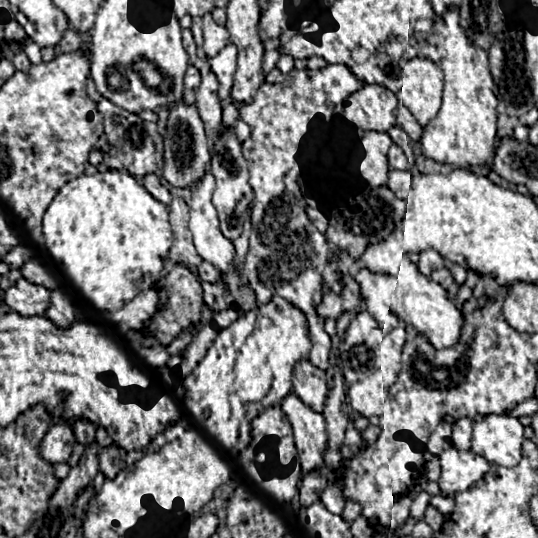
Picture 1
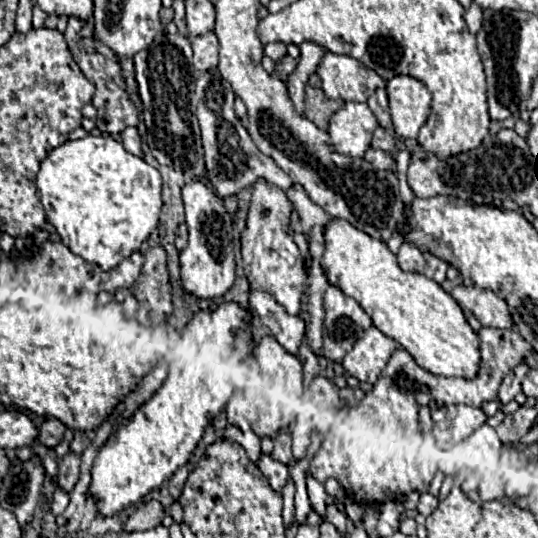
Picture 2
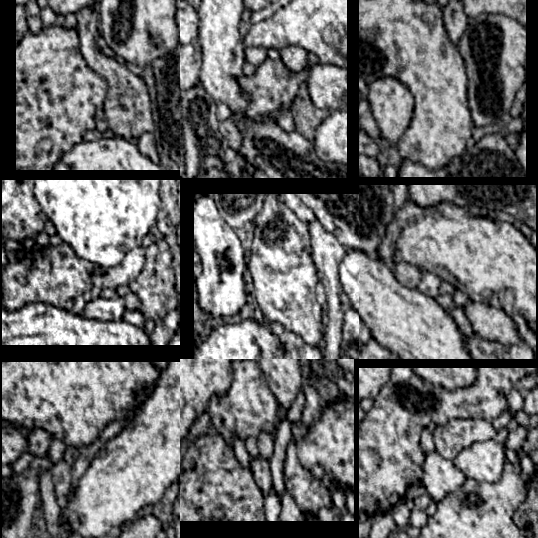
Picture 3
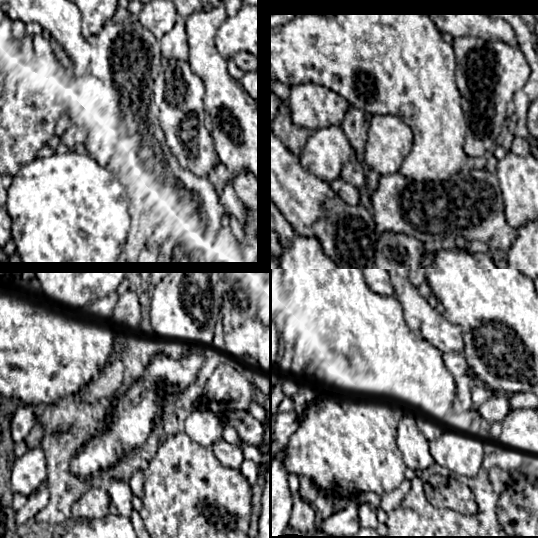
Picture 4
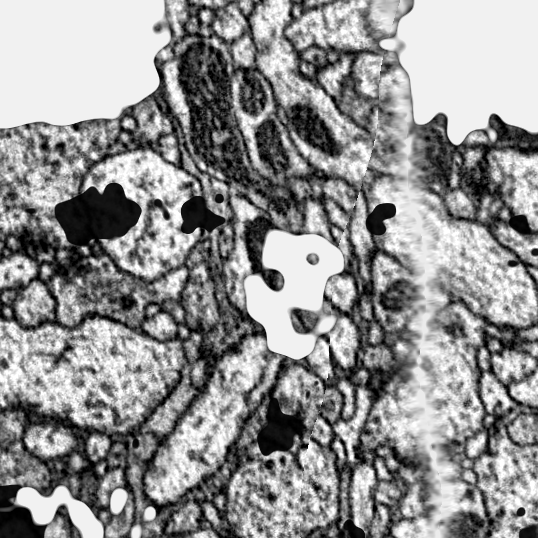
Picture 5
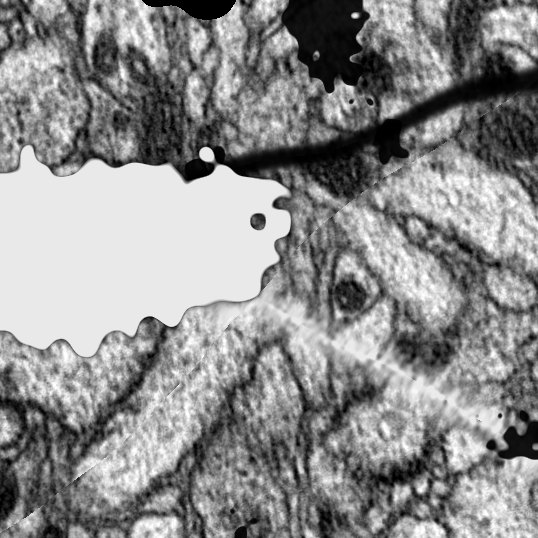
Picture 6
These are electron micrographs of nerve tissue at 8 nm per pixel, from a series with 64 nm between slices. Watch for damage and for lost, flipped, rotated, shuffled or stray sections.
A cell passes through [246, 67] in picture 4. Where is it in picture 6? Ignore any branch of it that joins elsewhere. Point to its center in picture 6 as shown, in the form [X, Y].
[265, 68]

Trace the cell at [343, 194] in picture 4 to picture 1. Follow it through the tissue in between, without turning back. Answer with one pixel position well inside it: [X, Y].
[403, 183]

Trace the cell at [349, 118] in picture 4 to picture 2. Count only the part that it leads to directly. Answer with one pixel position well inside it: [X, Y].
[379, 101]

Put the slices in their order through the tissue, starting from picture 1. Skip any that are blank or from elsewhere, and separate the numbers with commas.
1, 6, 3, 2, 5, 4

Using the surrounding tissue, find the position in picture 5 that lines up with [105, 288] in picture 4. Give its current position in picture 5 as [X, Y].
[174, 265]

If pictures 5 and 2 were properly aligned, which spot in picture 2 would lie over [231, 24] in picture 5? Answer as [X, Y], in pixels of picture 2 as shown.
[197, 19]

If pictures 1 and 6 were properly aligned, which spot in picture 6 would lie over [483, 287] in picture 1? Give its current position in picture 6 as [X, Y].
[470, 264]

